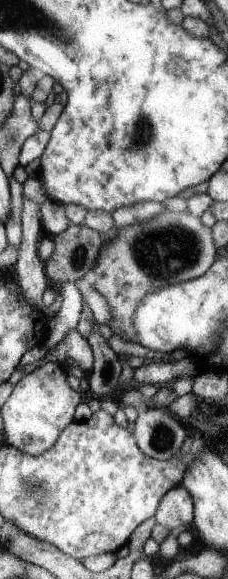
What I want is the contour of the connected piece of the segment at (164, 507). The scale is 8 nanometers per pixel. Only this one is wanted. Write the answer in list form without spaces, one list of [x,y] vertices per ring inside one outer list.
[[[182,484],[172,488],[163,497],[163,501],[154,516],[157,523],[165,525],[170,530],[178,526],[190,528],[193,519],[193,499]]]

